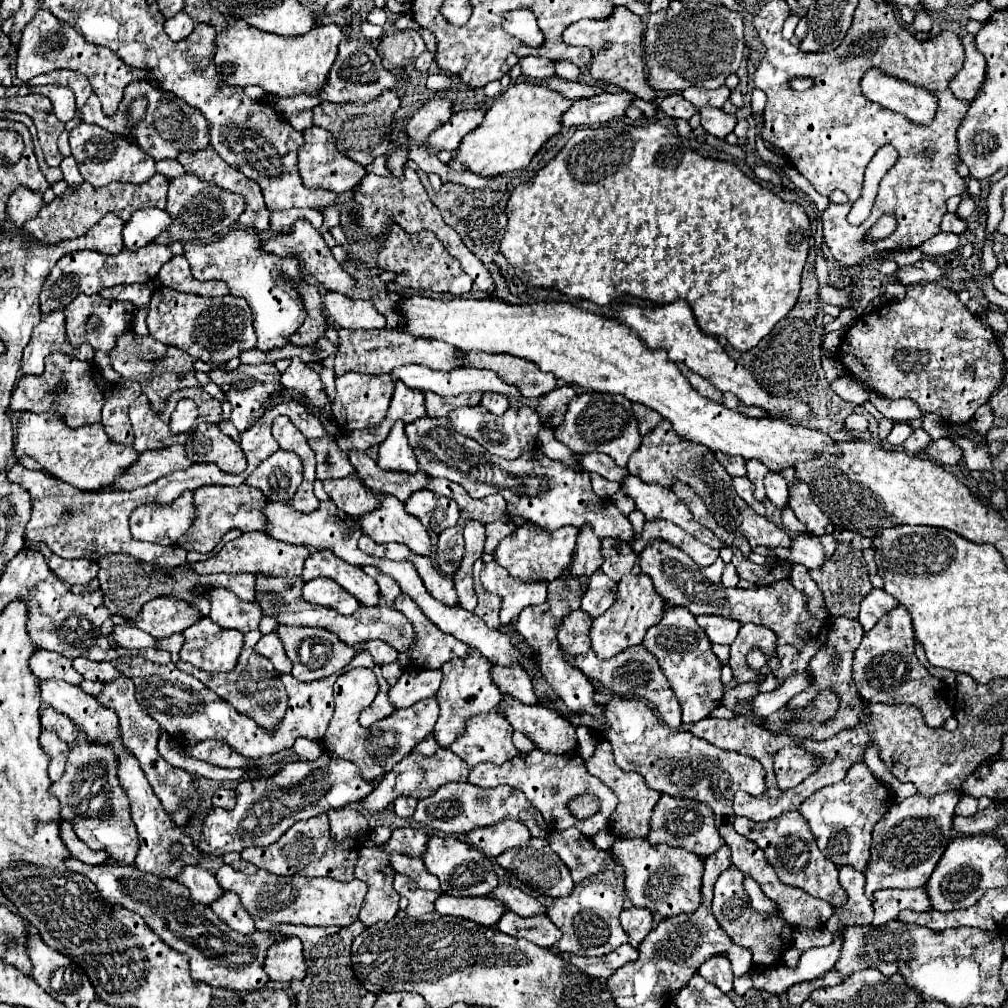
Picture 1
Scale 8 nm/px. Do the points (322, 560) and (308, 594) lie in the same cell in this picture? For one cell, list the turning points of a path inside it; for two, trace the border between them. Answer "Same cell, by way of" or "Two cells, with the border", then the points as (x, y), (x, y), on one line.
Two cells, with the border (306, 582), (315, 580), (317, 577), (330, 577), (341, 585), (343, 589), (351, 593), (352, 596), (355, 596), (356, 600), (359, 600), (362, 605)

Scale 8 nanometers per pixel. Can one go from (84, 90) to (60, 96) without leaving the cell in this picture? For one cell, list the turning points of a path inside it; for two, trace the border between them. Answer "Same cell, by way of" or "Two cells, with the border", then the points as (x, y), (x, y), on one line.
Two cells, with the border (43, 86), (48, 84), (55, 84), (69, 87), (69, 89), (71, 89), (71, 91), (76, 95), (76, 108)

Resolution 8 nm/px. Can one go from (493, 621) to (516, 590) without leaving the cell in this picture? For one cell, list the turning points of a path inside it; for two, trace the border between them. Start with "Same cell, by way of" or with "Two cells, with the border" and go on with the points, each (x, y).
Two cells, with the border (484, 563), (482, 571), (480, 572), (480, 580), (483, 584), (483, 587), (489, 593), (495, 594), (498, 598), (501, 598), (501, 628)

